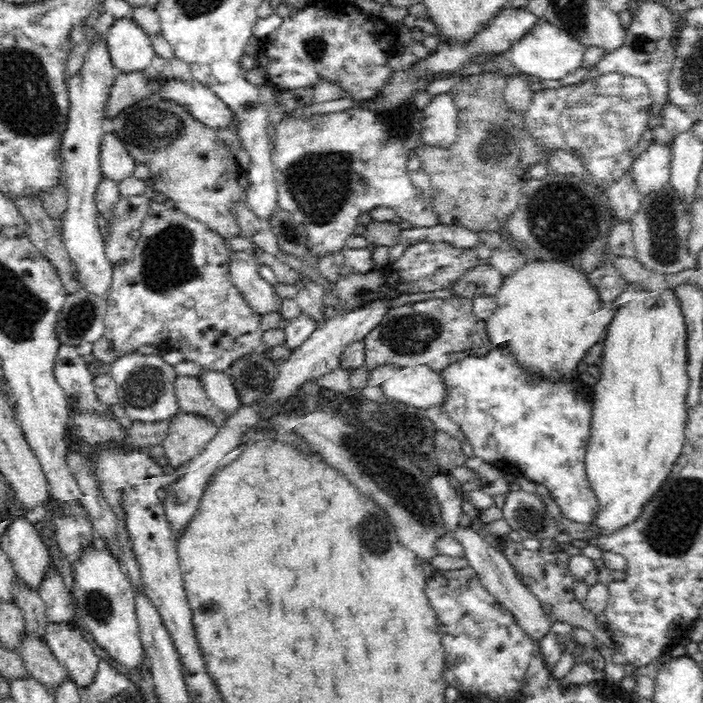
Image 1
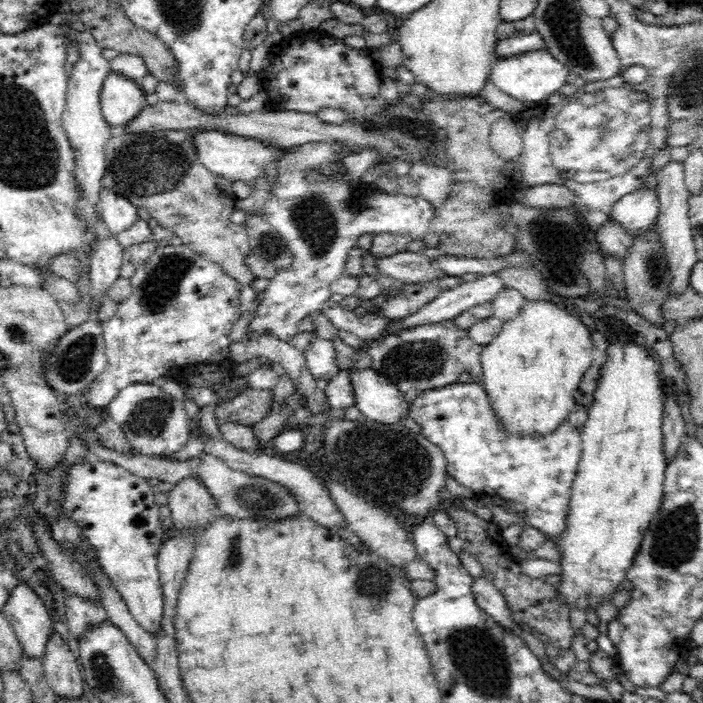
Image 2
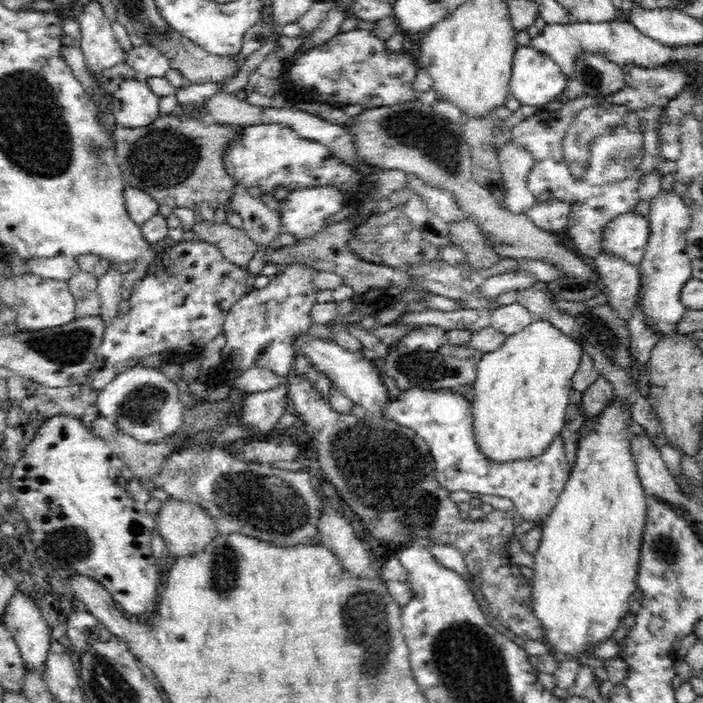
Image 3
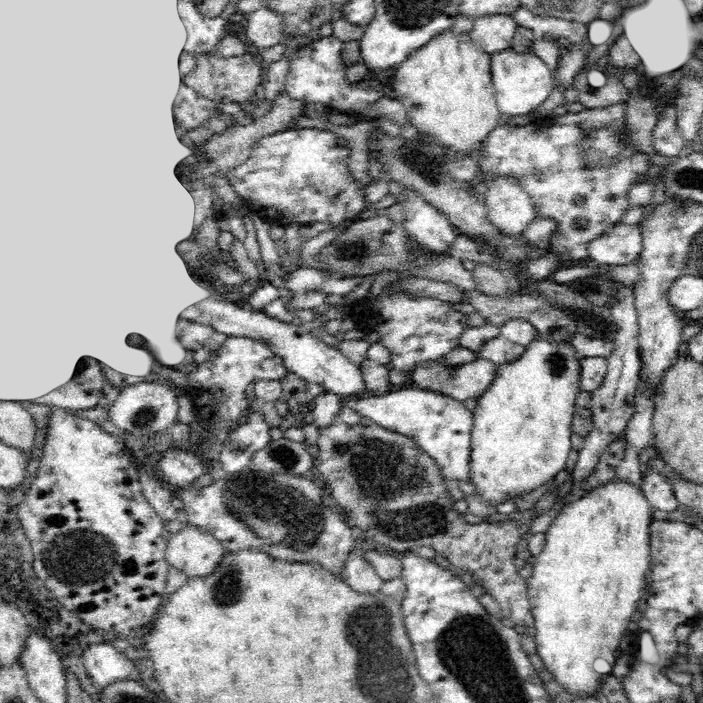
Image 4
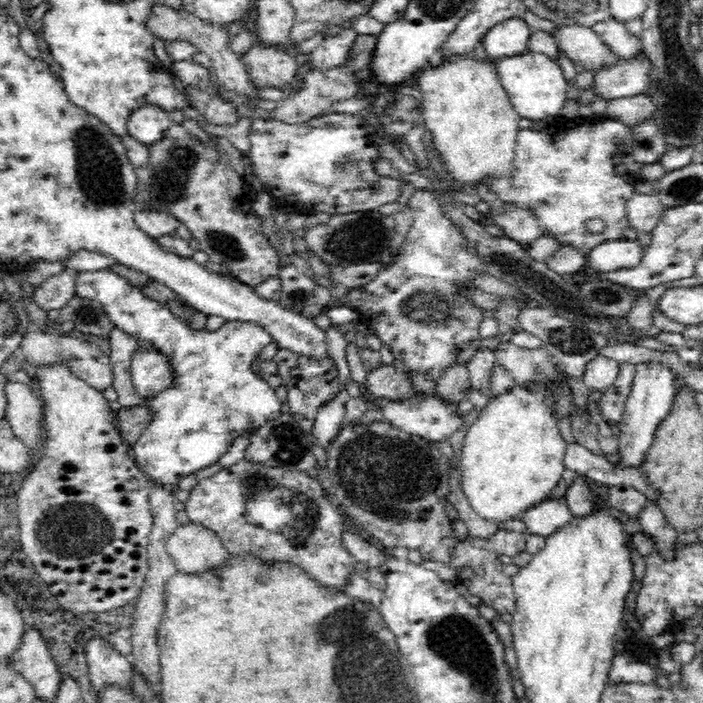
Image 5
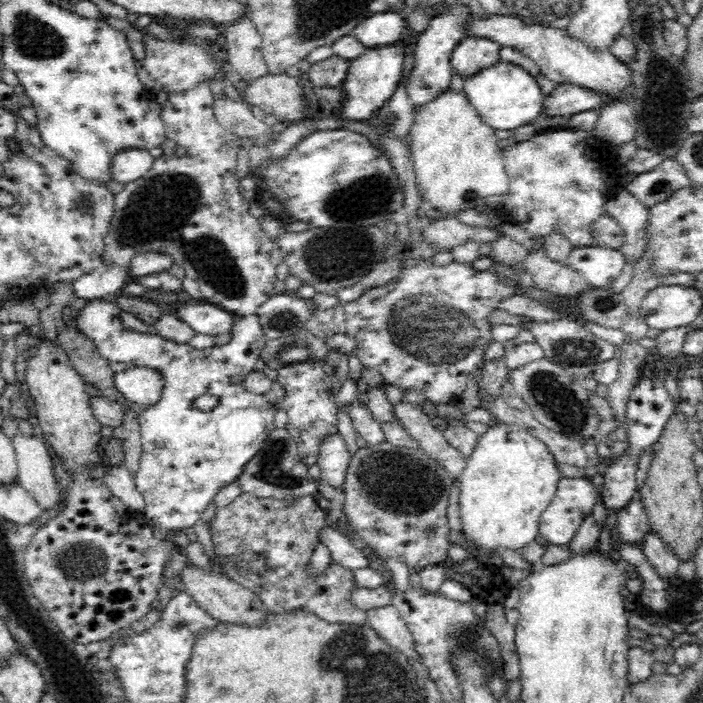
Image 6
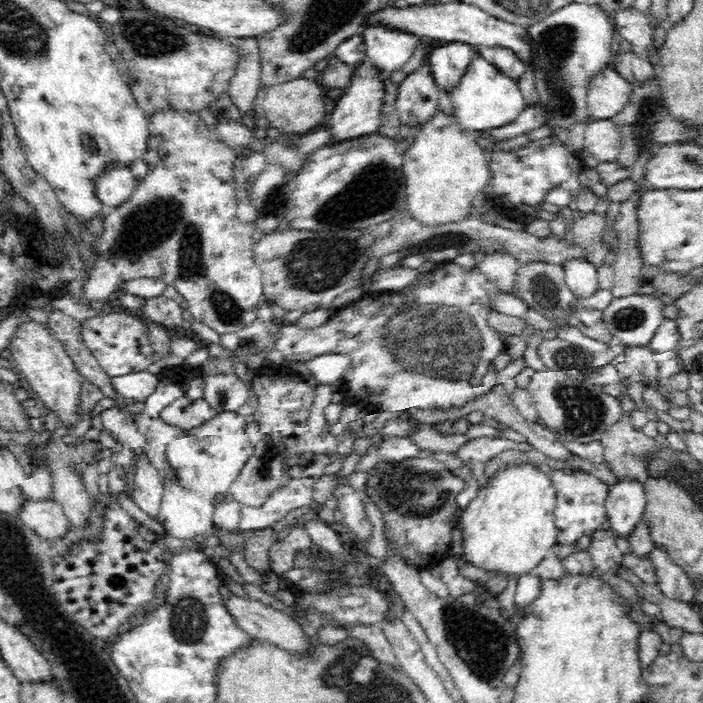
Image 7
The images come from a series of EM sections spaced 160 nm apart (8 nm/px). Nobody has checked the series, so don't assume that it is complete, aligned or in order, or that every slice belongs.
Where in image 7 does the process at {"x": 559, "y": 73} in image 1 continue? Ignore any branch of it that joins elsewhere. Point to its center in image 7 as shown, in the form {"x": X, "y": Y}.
{"x": 486, "y": 99}

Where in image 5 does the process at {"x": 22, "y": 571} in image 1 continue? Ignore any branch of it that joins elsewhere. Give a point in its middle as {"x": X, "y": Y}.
{"x": 33, "y": 660}

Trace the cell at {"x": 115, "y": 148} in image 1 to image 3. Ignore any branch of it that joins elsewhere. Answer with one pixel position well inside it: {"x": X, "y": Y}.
{"x": 141, "y": 207}

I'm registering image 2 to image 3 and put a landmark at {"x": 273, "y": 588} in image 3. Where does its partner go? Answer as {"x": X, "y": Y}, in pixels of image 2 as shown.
{"x": 282, "y": 584}

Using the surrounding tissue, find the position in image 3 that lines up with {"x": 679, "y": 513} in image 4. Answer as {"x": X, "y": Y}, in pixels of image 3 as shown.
{"x": 665, "y": 516}

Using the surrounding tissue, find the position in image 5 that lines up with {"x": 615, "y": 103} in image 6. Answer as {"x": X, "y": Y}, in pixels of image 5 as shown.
{"x": 634, "y": 105}

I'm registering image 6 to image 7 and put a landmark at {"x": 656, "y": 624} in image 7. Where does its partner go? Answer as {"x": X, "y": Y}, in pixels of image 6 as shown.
{"x": 637, "y": 643}

